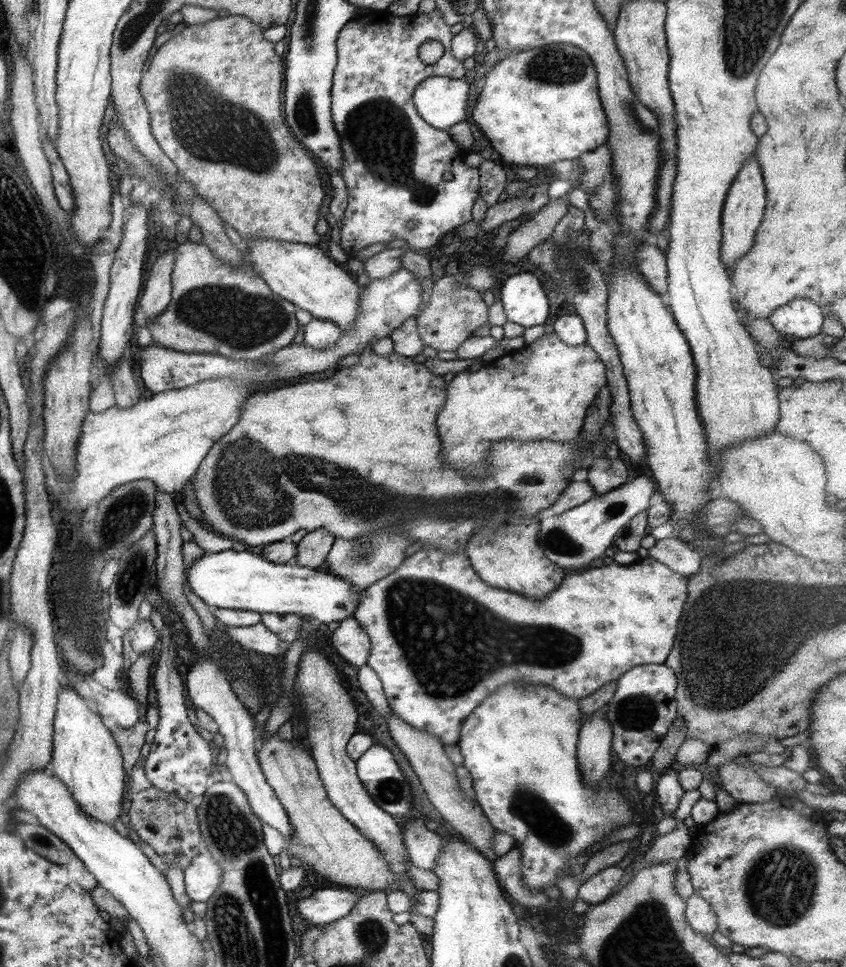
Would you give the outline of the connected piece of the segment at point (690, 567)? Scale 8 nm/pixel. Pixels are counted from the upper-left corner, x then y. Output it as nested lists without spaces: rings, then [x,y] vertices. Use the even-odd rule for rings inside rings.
[[[678,537],[657,540],[648,552],[649,557],[688,578],[700,572],[705,564],[698,549]]]

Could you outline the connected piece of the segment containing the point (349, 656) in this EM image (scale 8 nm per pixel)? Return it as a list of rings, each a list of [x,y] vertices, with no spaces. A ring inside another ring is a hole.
[[[350,617],[340,622],[340,626],[331,636],[332,646],[340,656],[360,668],[367,664],[370,656],[371,642],[360,624]]]

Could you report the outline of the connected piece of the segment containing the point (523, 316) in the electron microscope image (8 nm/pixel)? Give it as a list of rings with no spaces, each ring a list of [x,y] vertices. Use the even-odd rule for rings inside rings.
[[[522,272],[506,279],[500,300],[507,320],[525,328],[545,324],[550,316],[548,296],[532,273]]]

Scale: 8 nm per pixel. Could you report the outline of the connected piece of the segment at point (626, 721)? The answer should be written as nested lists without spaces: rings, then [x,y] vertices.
[[[665,664],[638,665],[622,674],[616,685],[616,692],[607,702],[605,714],[613,730],[612,748],[622,762],[646,767],[678,717],[676,673]]]

